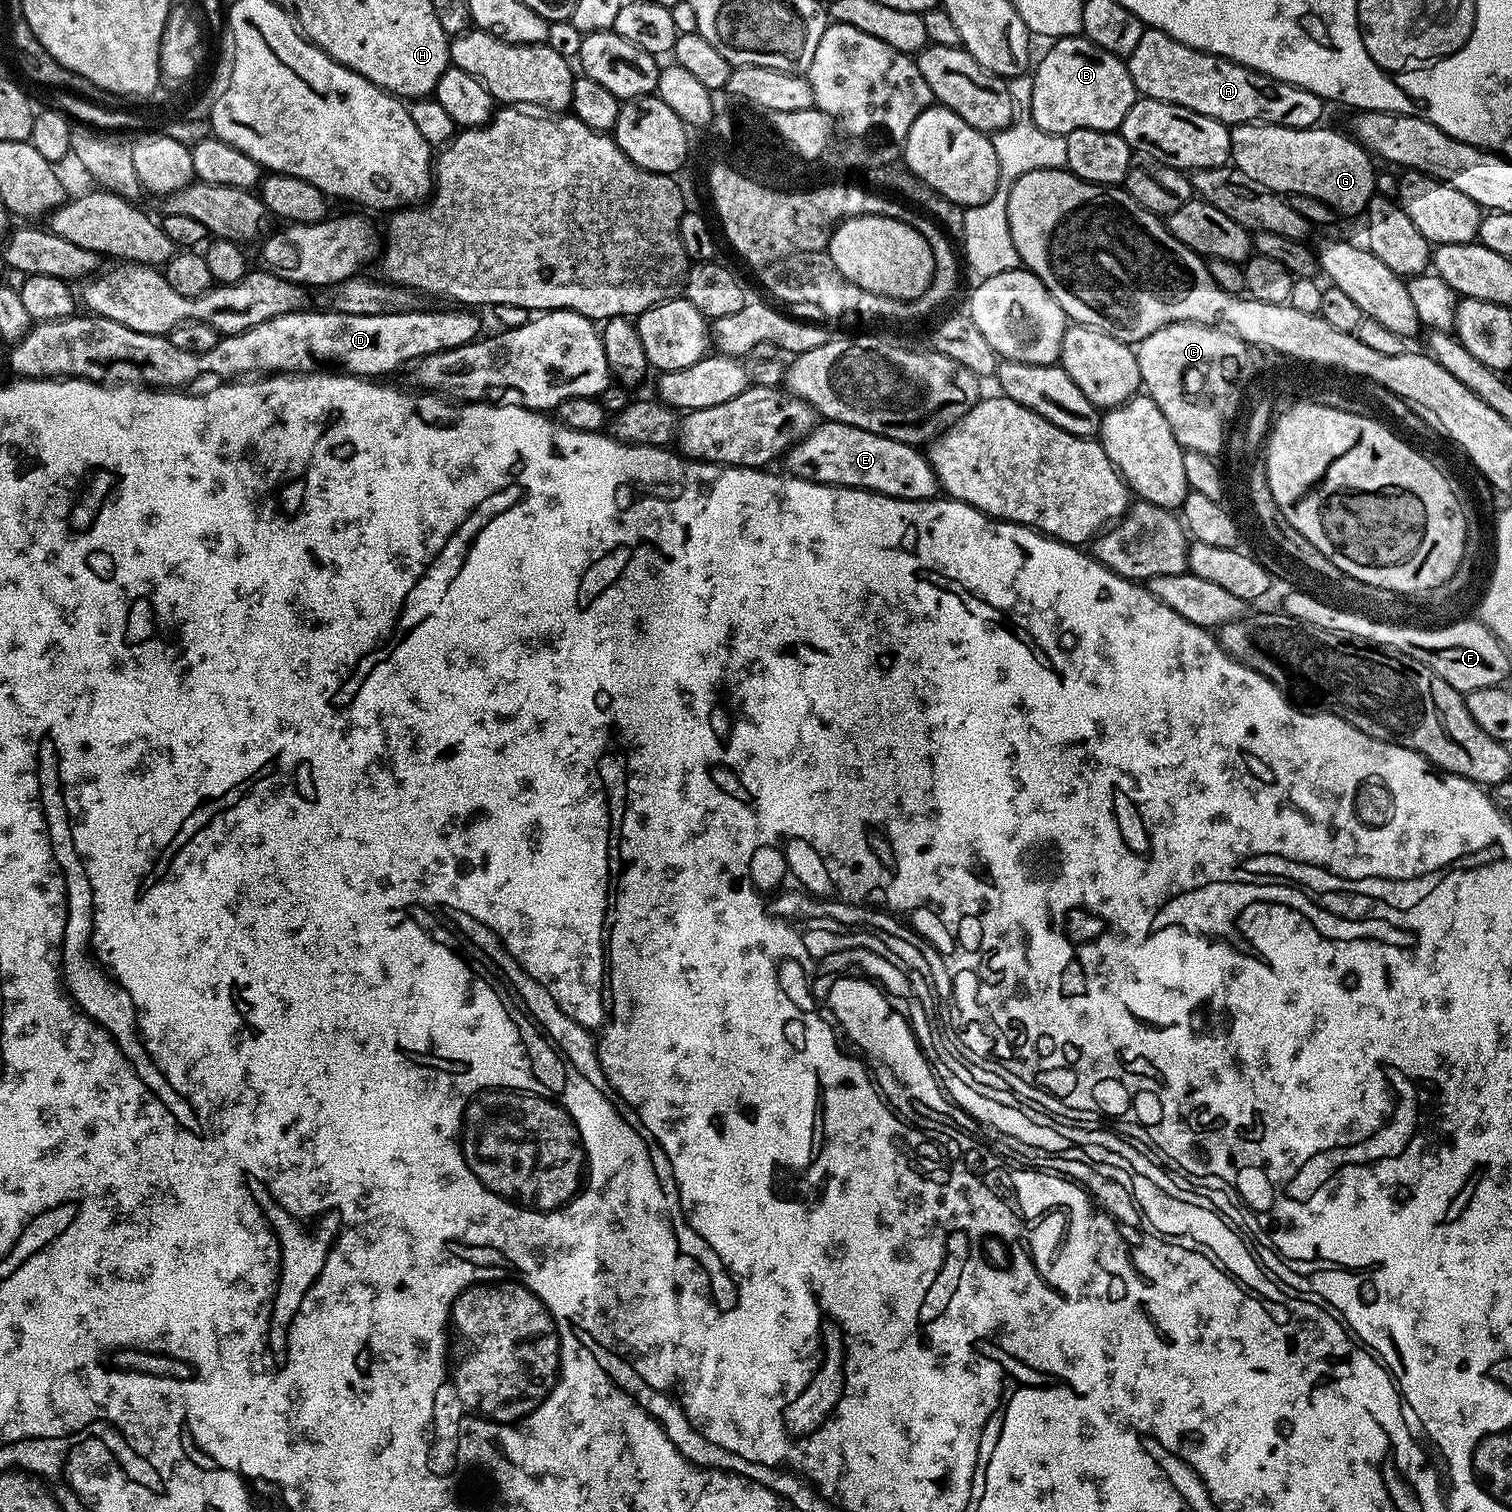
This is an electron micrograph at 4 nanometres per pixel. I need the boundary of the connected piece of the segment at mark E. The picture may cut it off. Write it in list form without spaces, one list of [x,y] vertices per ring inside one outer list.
[[[824,420],[817,423],[806,438],[802,438],[783,457],[787,475],[797,476],[815,484],[836,484],[840,488],[865,488],[883,496],[893,496],[899,500],[931,500],[937,495],[936,475],[927,455],[919,447],[903,444],[882,434],[870,434],[870,430],[858,430],[858,426],[846,426],[842,422]]]

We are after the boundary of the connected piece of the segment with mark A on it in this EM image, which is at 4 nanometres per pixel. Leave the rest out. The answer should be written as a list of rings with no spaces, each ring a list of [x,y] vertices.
[[[1145,27],[1142,38],[1138,38],[1138,46],[1134,46],[1132,53],[1126,57],[1126,63],[1128,65],[1130,78],[1134,82],[1137,93],[1139,93],[1141,97],[1149,96],[1150,98],[1161,100],[1162,102],[1170,102],[1171,104],[1177,104],[1178,106],[1186,106],[1186,110],[1194,110],[1198,114],[1206,114],[1210,118],[1220,120],[1222,123],[1229,126],[1235,126],[1237,124],[1277,124],[1283,128],[1315,128],[1321,123],[1321,121],[1323,121],[1320,119],[1324,116],[1324,108],[1326,108],[1326,104],[1325,101],[1320,99],[1318,94],[1314,94],[1310,90],[1299,88],[1293,84],[1287,84],[1281,80],[1275,80],[1274,77],[1266,75],[1265,72],[1255,72],[1252,68],[1242,66],[1233,60],[1227,60],[1225,56],[1215,56],[1209,52],[1199,52],[1196,48],[1191,48],[1182,42],[1178,42],[1174,38],[1170,38],[1170,34],[1166,34],[1157,28]]]

